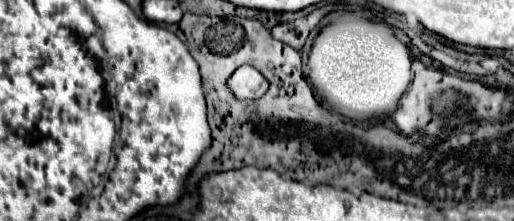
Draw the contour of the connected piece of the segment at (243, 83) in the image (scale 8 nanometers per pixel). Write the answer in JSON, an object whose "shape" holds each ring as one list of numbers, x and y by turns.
{"shape":[[241,65,233,71,233,75,227,79,227,87,239,101,251,101,259,99,267,93,269,81,251,65]]}

